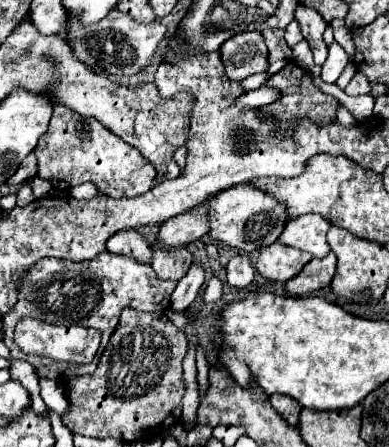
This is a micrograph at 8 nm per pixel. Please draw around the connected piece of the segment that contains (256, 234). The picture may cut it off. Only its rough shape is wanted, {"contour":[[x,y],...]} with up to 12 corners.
{"contour":[[252,185],[204,201],[208,235],[248,253],[272,245],[286,207]]}

